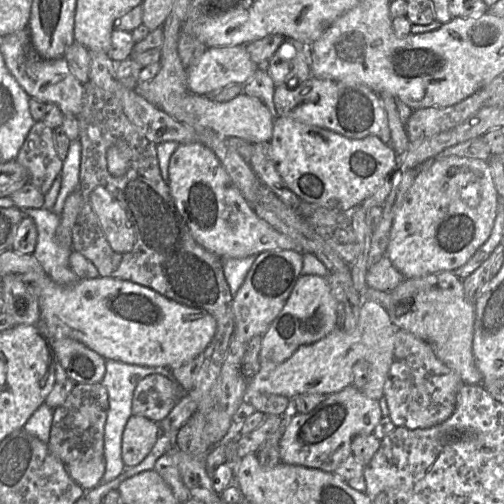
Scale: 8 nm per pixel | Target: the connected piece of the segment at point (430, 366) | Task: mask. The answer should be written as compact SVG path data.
M396 330L393 361L383 391L389 409L389 417L396 427L402 426L408 429L430 428L444 422L452 415L457 393L463 384L460 376L437 358L427 342L410 332Z

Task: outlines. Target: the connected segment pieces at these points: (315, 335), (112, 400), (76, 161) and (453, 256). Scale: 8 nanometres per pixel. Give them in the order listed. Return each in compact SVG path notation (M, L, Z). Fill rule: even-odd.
M300 275L284 307L262 336L260 365L262 362L282 363L300 346L312 344L329 334L337 327L338 305L327 278Z
M106 359L106 371L101 381L108 393L109 410L104 431L105 473L101 483L107 483L117 478L126 468L121 457L122 435L126 423L132 415L132 399L137 384L152 374L161 374L174 380L171 370L165 367L145 367L127 364L112 359Z
M79 139L70 141L68 154L63 160L61 171L61 188L52 212L60 215L66 198L79 188L81 164L81 142Z
M448 157L421 169L394 216L386 256L405 279L455 271L489 238L499 194L488 161Z

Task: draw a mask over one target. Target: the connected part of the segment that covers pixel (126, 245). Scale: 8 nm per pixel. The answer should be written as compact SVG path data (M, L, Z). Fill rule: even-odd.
M103 186L91 192L89 203L111 248L118 253L131 251L136 240L135 231L120 203Z

